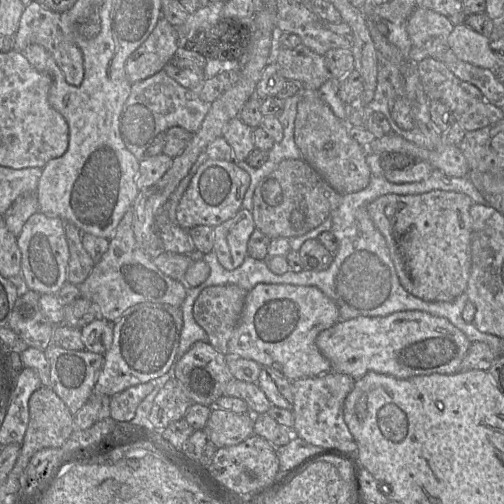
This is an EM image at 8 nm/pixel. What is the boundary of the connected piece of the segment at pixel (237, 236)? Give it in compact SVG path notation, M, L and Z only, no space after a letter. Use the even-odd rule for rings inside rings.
M243 208L232 218L213 227L213 250L225 269L234 270L244 262L249 238L255 229L252 212Z

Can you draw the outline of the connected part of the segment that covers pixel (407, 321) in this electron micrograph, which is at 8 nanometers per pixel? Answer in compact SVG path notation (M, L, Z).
M418 310L338 321L320 332L315 342L329 360L331 371L347 374L355 380L370 371L399 379L434 373L454 374L460 371L471 344L448 319Z

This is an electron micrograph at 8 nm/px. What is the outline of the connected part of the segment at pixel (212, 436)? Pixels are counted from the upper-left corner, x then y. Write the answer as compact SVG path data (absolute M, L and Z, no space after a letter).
M212 407L209 419L204 427L207 438L217 448L241 443L250 437L254 429L254 415L235 413Z

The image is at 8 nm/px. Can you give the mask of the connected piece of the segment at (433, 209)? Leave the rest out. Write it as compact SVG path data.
M432 190L418 195L387 194L368 206L368 213L386 244L403 288L426 302L449 302L465 292L471 269L470 208L473 201L463 193Z

